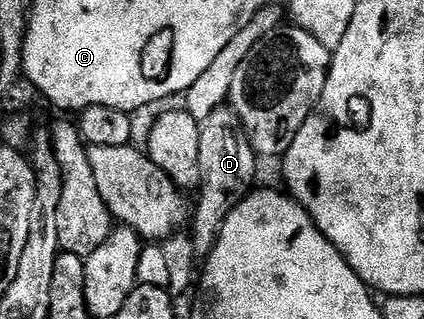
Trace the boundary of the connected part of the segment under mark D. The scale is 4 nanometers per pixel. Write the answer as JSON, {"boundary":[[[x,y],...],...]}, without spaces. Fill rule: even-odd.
{"boundary":[[[229,105],[213,109],[209,117],[202,119],[199,136],[201,137],[201,161],[197,188],[199,204],[196,207],[194,204],[193,207],[193,218],[189,223],[192,239],[189,239],[189,243],[196,256],[206,257],[211,254],[211,250],[219,240],[219,230],[223,228],[227,214],[242,199],[247,198],[252,190],[251,182],[255,179],[257,156],[247,135],[243,132],[237,113]]]}

